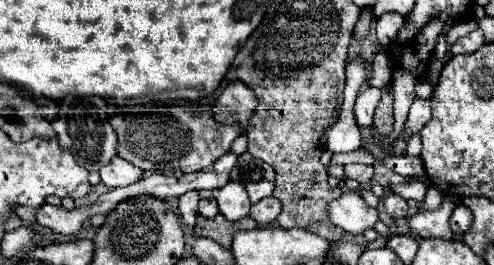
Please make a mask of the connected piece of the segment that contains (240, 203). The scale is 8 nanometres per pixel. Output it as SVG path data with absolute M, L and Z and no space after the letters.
M229 181L225 187L221 189L200 190L200 198L215 197L219 203L219 211L223 217L227 217L229 221L239 221L243 217L247 217L251 201L243 189L243 185L237 185L233 181Z

